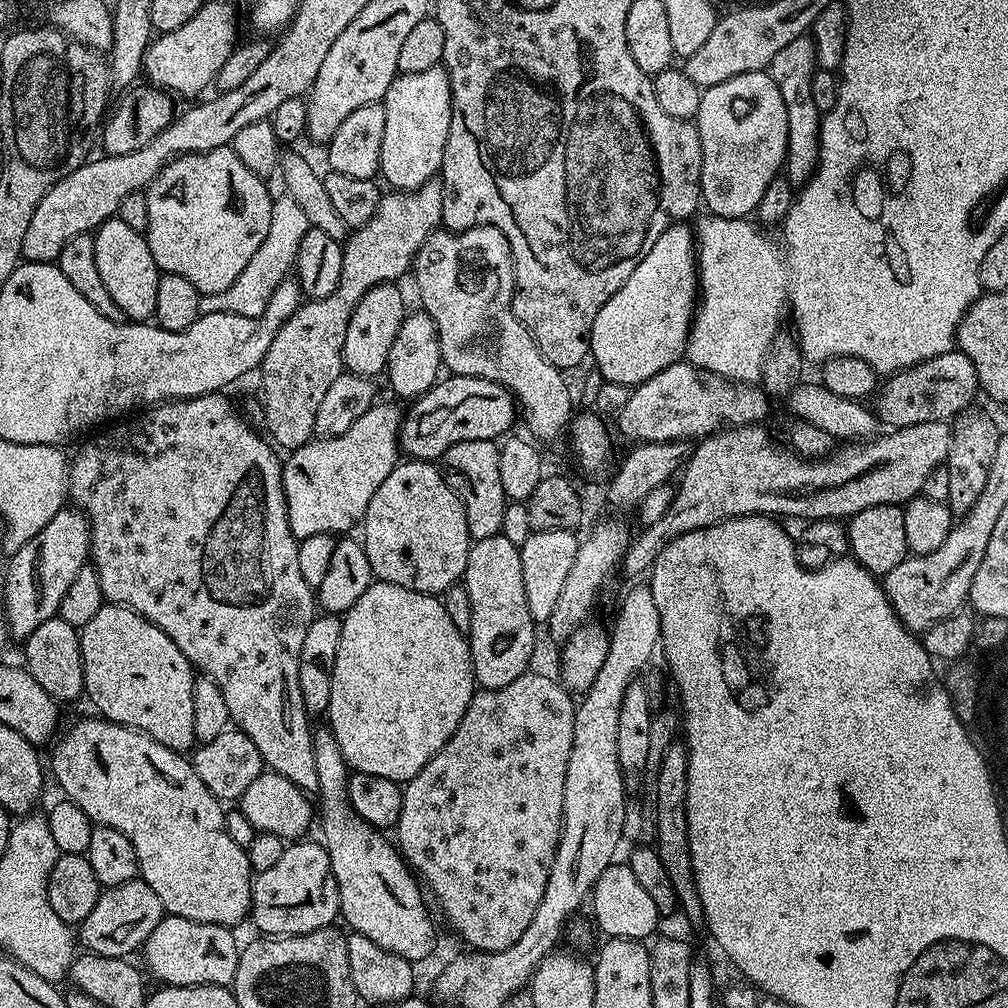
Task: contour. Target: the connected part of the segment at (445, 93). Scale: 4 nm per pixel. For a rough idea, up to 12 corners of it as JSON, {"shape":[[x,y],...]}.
{"shape":[[448,73],[396,75],[379,175],[411,192],[439,173]]}

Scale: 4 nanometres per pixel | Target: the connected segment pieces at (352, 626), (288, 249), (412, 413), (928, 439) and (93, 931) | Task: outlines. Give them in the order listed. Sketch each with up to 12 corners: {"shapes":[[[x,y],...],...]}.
{"shapes":[[[376,580],[326,713],[352,772],[407,782],[478,691],[443,599]],[[287,194],[272,202],[254,258],[201,313],[262,315],[295,269],[309,227]],[[445,375],[400,422],[403,455],[439,461],[458,442],[499,441],[515,396]],[[918,422],[818,460],[759,423],[691,449],[628,576],[675,536],[739,516],[804,522],[903,506],[947,461]],[[142,879],[104,888],[78,925],[93,956],[131,957],[166,913]]]}

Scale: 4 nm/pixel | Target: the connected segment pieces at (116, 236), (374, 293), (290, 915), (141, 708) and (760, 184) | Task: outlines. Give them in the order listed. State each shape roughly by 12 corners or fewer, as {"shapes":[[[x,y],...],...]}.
{"shapes":[[[119,218],[92,236],[121,317],[156,315],[162,275],[145,233]],[[399,283],[354,306],[344,367],[376,378],[406,315]],[[323,843],[285,847],[255,873],[250,920],[268,938],[340,916]],[[105,602],[79,629],[103,719],[181,754],[192,663],[158,626]],[[772,76],[705,89],[703,205],[751,215],[783,169],[789,118]]]}

